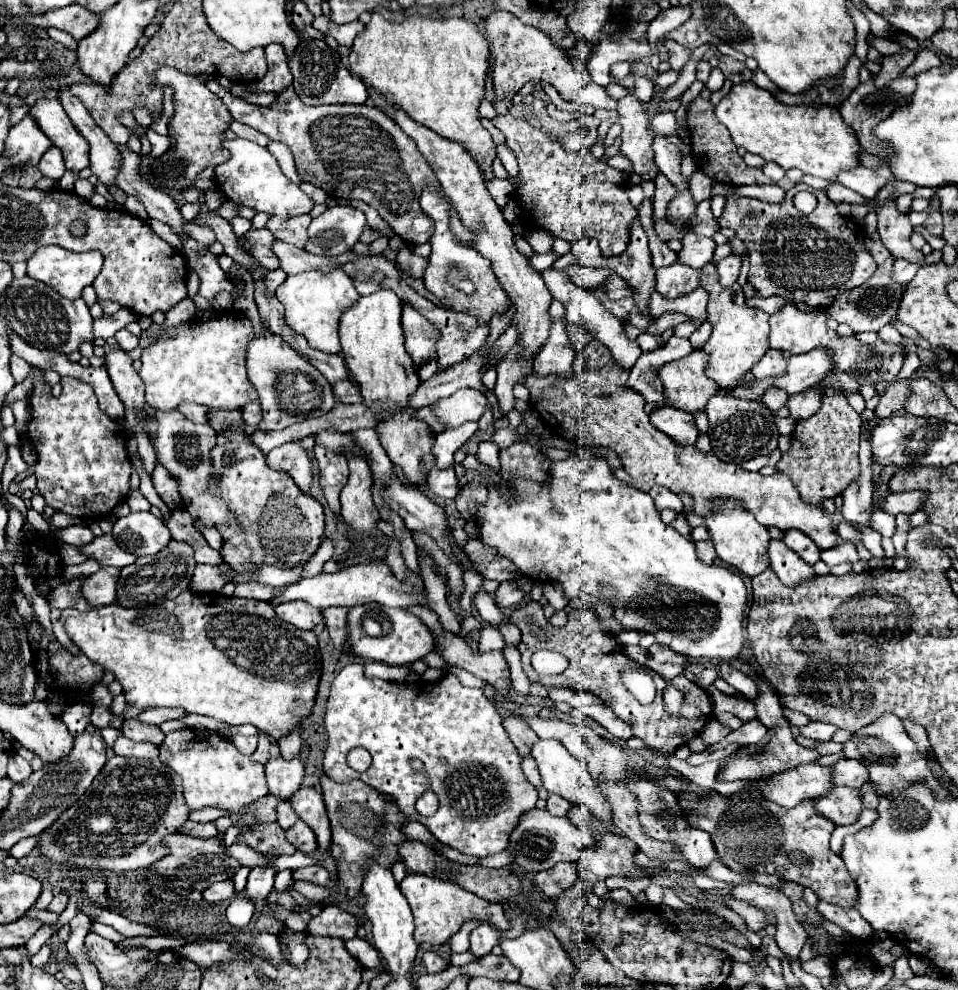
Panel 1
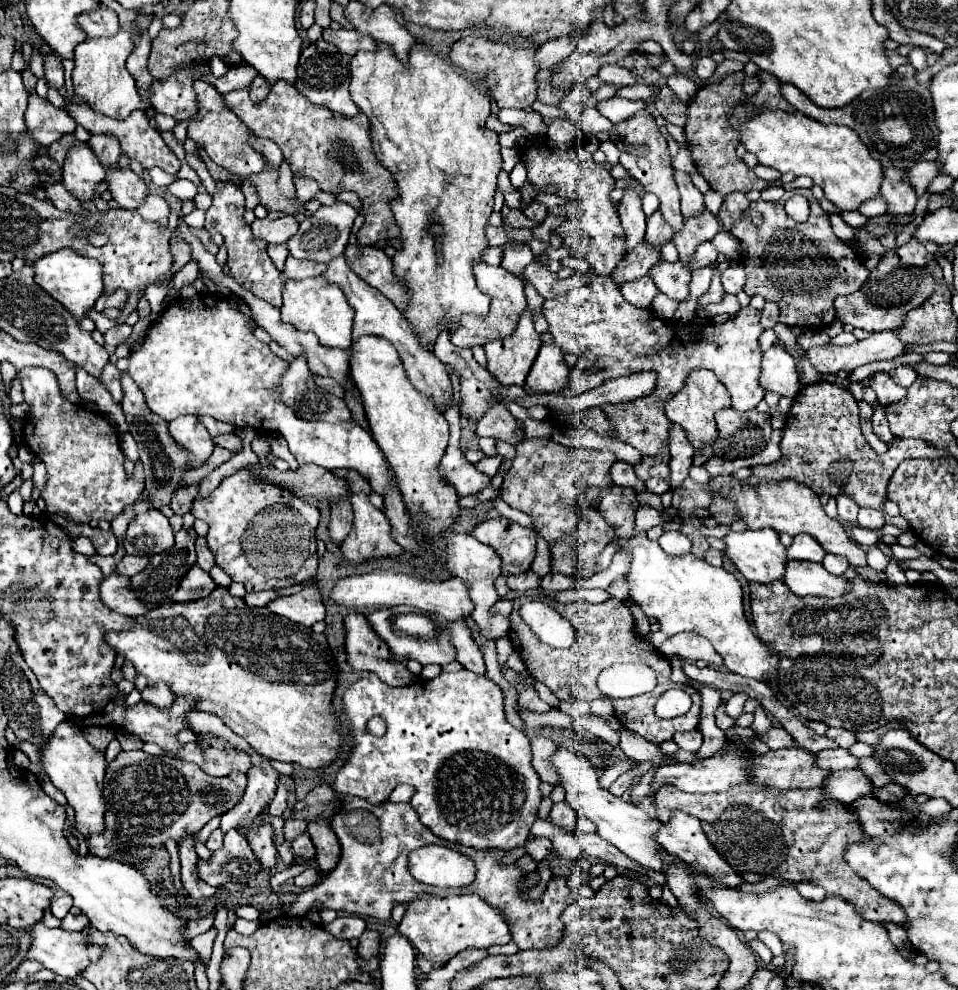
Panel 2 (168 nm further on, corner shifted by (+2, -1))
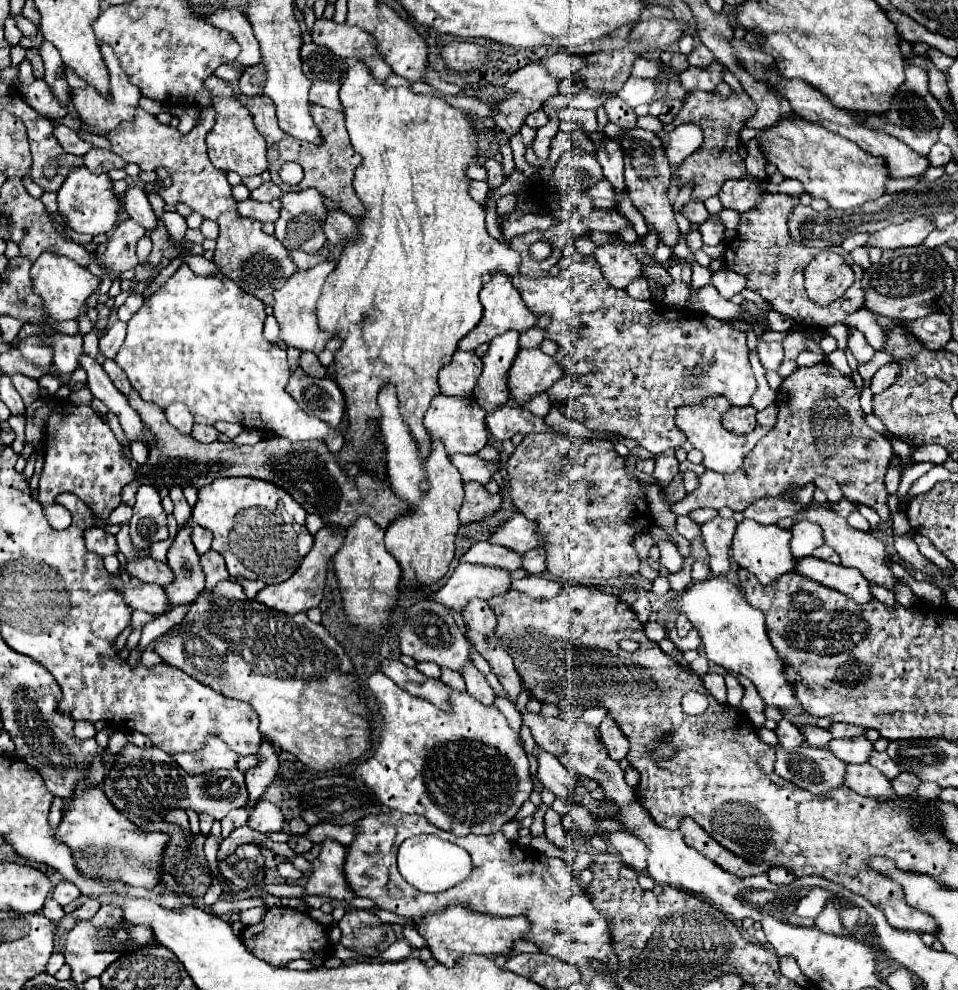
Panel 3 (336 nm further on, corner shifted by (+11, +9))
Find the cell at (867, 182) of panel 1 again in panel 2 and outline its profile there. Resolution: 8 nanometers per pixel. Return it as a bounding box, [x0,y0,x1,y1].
[906,160,940,194]

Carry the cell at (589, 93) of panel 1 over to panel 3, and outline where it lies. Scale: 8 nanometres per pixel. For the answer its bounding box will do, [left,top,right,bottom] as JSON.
[617,78,657,108]

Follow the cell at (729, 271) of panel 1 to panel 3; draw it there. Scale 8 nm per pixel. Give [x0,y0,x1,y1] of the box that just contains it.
[711,266,745,300]

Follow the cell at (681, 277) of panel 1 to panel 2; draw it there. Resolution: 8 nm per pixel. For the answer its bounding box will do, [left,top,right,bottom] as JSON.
[688,242,718,270]

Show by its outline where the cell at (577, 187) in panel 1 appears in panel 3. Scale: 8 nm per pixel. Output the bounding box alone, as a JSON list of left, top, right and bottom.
[595,238,641,288]

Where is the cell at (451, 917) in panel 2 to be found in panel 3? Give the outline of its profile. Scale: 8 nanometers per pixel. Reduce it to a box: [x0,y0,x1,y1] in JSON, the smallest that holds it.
[417,904,529,966]

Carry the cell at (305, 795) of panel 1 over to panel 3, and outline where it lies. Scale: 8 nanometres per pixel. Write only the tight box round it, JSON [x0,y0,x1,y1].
[305,838,353,900]

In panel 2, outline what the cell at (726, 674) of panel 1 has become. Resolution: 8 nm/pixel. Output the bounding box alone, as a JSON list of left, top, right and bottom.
[660,632,723,666]

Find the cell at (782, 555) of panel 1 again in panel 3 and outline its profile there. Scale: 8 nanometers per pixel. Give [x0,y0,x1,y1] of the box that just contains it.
[793,556,871,602]

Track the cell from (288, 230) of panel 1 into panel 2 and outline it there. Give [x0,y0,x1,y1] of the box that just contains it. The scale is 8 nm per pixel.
[252,216,298,244]

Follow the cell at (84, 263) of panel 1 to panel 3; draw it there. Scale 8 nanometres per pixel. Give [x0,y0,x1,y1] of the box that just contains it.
[31,250,101,320]

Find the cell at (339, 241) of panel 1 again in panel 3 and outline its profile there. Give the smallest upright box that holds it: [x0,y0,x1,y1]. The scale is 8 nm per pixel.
[275,190,329,254]

